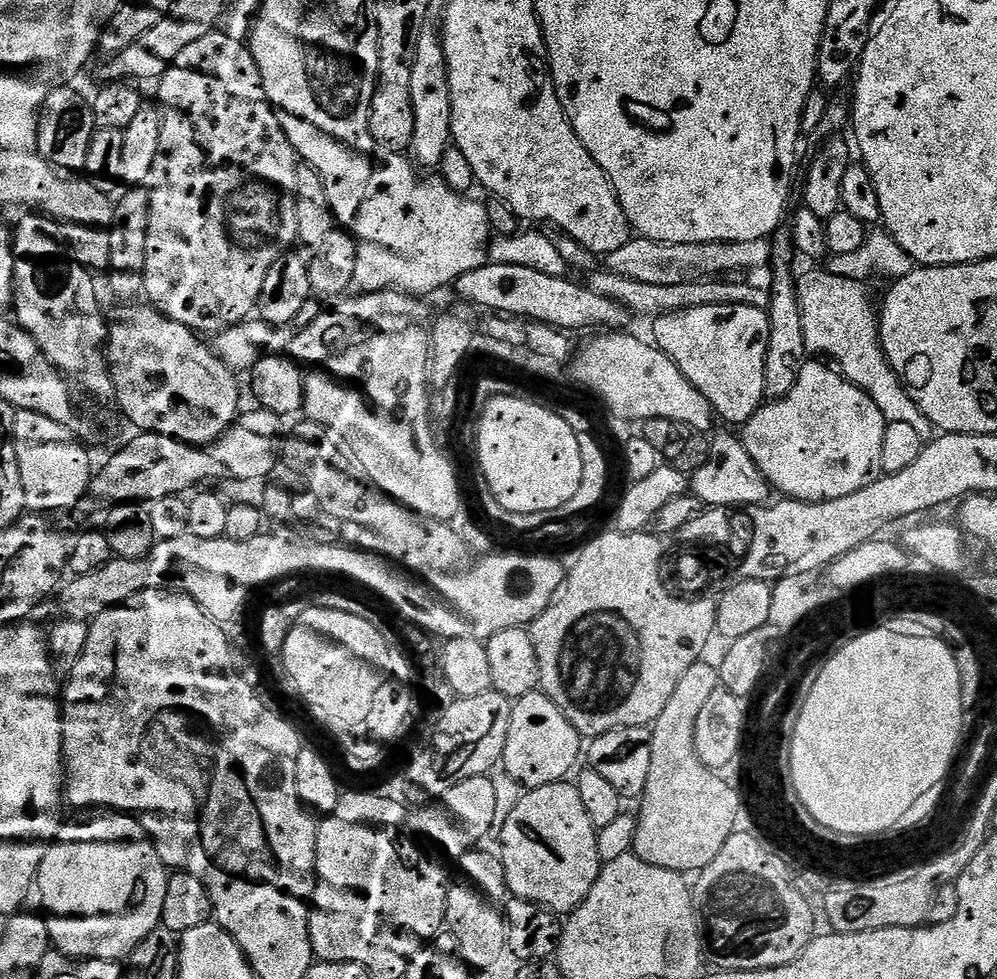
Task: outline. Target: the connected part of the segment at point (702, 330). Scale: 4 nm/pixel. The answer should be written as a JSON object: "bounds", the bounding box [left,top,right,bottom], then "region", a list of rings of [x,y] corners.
{"bounds":[652,302,770,426],"region":[[[700,302],[682,312],[668,312],[655,317],[652,328],[654,343],[676,363],[678,370],[710,402],[713,413],[728,424],[743,426],[761,404],[765,403],[764,375],[770,342],[769,313],[752,302]]]}

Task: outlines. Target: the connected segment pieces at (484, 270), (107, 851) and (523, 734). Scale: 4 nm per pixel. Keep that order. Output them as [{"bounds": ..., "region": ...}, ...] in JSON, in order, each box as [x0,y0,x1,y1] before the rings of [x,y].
[{"bounds":[454,262,630,330],"region":[[[491,262],[483,264],[478,270],[470,270],[470,274],[462,274],[454,285],[459,299],[469,302],[477,309],[489,308],[492,314],[499,314],[504,318],[520,318],[525,316],[525,321],[538,324],[548,324],[551,328],[569,330],[568,328],[596,328],[600,330],[624,330],[629,326],[630,313],[623,304],[617,300],[607,300],[593,292],[583,283],[575,284],[568,276],[555,276],[554,274],[542,274],[539,270],[530,270],[530,266],[502,266]]]},{"bounds":[36,814,170,962],"region":[[[96,814],[93,816],[96,816],[93,820],[84,820],[81,824],[65,823],[61,827],[58,839],[48,844],[46,854],[36,872],[36,879],[42,886],[43,907],[56,915],[47,917],[48,938],[55,951],[60,952],[63,956],[71,956],[78,960],[114,960],[120,962],[123,961],[123,956],[125,959],[132,953],[153,930],[161,927],[162,902],[166,902],[166,886],[170,872],[169,869],[165,868],[155,844],[149,840],[148,833],[144,831],[144,827],[140,825],[135,816],[131,814]]]},{"bounds":[502,690,582,790],"region":[[[537,690],[526,694],[521,700],[515,701],[512,706],[512,717],[510,718],[510,734],[506,734],[506,746],[504,747],[504,759],[502,761],[502,768],[507,775],[512,776],[519,782],[525,789],[531,790],[533,788],[541,788],[547,784],[558,784],[565,779],[564,776],[572,767],[576,764],[576,759],[581,759],[582,748],[580,752],[580,743],[582,743],[582,737],[579,732],[574,730],[574,726],[566,718],[566,714],[562,714],[562,710],[558,710],[558,706],[553,702],[550,697],[545,696],[543,691]]]}]

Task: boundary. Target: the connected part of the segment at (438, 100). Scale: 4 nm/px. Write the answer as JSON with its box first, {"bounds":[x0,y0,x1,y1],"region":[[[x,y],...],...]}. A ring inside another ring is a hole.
{"bounds":[410,30,452,169],"region":[[[425,30],[416,43],[416,61],[412,63],[410,92],[414,110],[414,138],[410,156],[421,169],[439,169],[452,140],[452,91],[445,44],[439,35]]]}

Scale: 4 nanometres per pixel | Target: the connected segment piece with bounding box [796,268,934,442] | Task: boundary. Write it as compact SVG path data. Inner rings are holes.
M826 268L812 270L802 275L800 280L797 279L796 285L800 298L800 317L804 323L804 337L809 353L821 352L822 355L829 356L829 358L824 357L829 361L837 360L837 362L832 362L838 365L840 375L863 390L872 399L874 406L878 406L878 410L882 410L888 423L906 422L907 425L911 425L915 429L924 442L933 439L934 429L930 418L926 418L926 414L922 414L922 410L918 410L914 398L910 398L910 394L904 389L900 375L888 364L884 347L880 344L878 308L877 305L872 305L872 300L864 288L866 286L859 280L832 275Z

